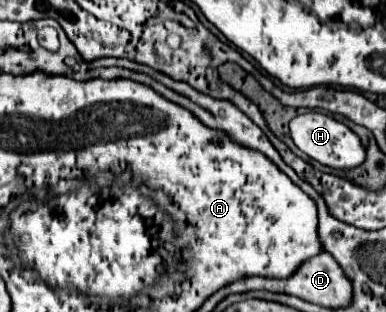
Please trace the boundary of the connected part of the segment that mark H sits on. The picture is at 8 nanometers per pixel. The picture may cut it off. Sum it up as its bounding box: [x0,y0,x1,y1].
[290,112,366,170]

